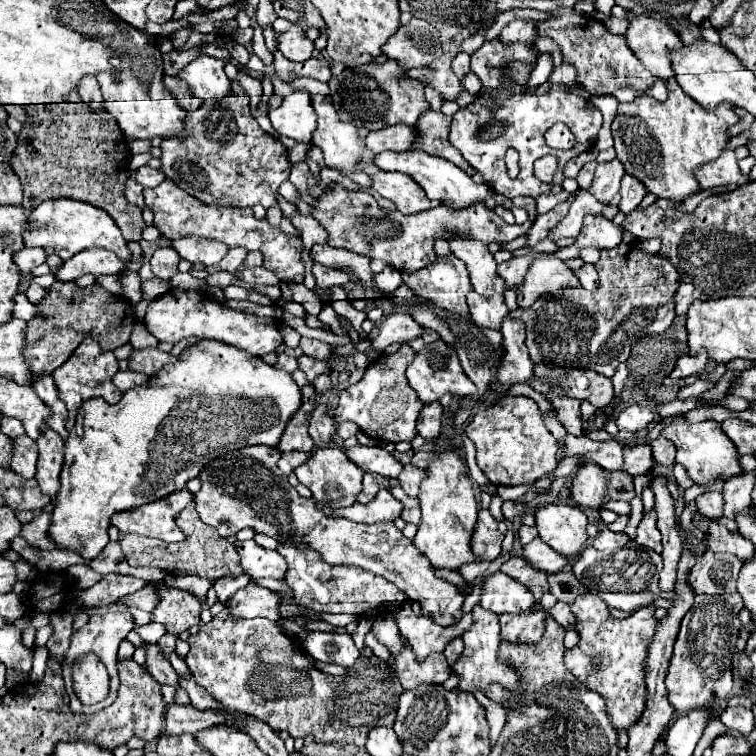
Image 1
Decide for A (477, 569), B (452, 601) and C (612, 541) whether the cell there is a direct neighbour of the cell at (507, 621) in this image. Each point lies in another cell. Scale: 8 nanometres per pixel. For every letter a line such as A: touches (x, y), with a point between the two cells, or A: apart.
A: apart
B: apart
C: apart

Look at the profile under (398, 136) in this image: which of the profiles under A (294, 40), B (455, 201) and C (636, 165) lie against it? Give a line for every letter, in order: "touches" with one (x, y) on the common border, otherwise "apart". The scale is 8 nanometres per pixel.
A: apart
B: touches (393, 151)
C: apart

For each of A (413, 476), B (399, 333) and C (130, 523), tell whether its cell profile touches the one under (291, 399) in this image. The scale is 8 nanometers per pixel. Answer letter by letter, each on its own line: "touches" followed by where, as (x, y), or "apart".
A: apart
B: apart
C: touches (144, 504)

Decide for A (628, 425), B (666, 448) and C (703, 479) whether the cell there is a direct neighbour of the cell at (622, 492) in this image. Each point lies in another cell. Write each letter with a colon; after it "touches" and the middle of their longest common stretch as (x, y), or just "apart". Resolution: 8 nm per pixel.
A: apart
B: apart
C: apart

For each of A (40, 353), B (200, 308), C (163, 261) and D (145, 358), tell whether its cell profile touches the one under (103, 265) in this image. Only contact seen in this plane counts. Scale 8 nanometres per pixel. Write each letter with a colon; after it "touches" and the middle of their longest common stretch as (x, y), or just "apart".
A: touches (64, 281)
B: apart
C: apart
D: apart

